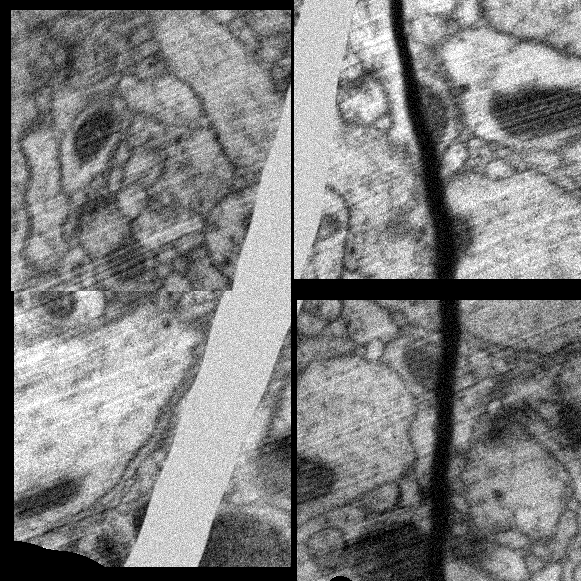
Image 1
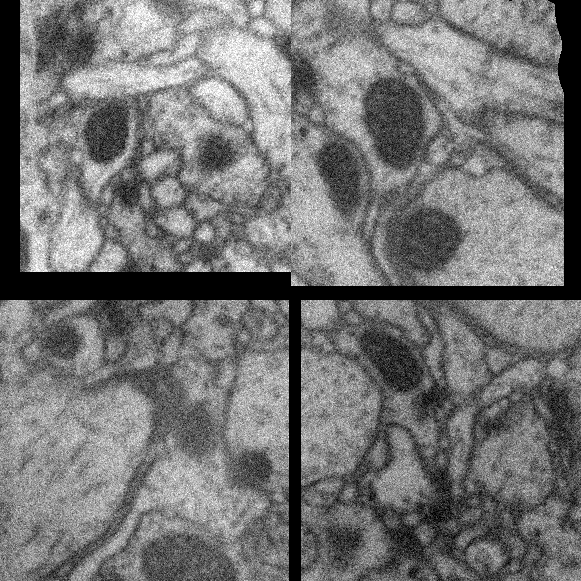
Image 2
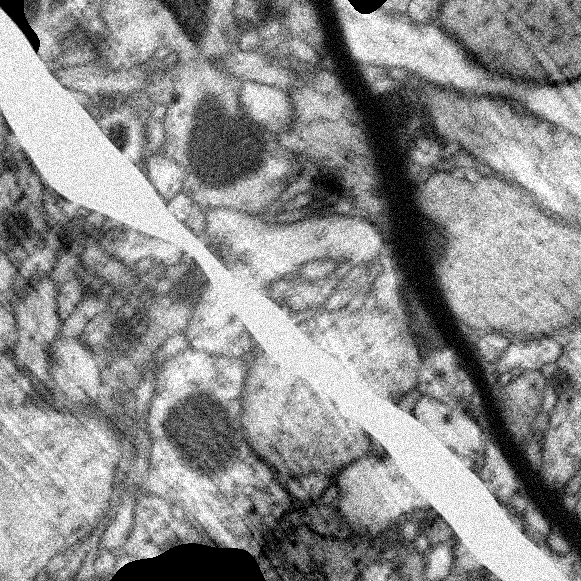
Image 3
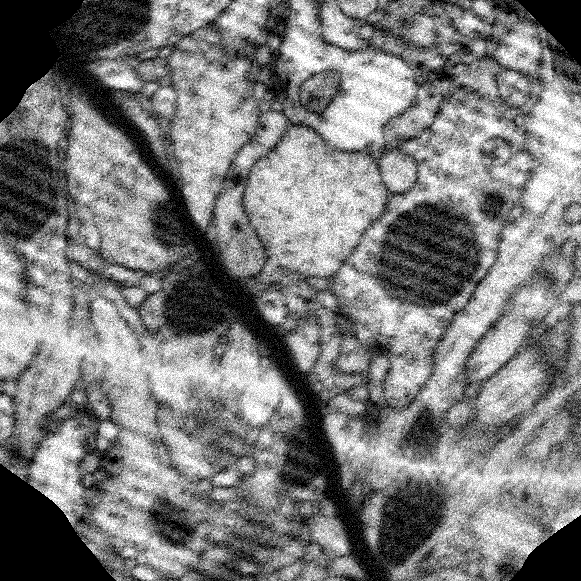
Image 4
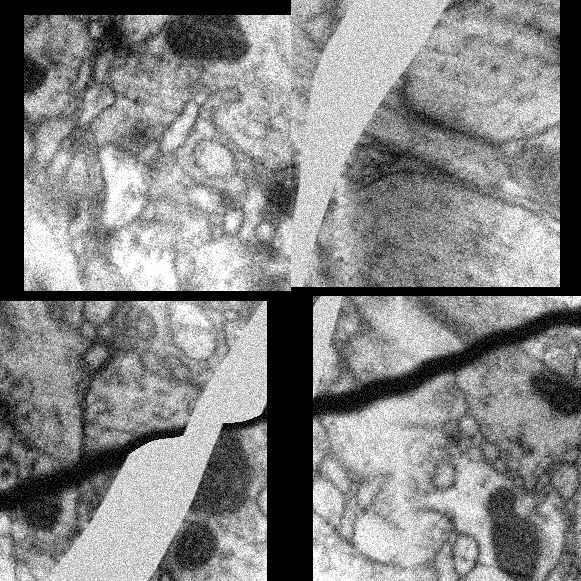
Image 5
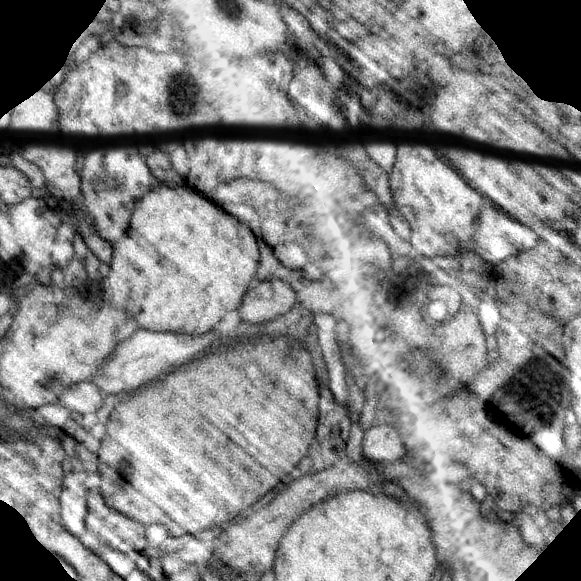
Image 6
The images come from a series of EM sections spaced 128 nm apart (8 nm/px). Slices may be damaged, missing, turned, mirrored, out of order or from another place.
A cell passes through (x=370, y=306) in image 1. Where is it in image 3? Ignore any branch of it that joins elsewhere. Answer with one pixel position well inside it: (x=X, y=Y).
(x=256, y=259)

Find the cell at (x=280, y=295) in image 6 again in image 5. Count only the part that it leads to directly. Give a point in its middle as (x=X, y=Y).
(x=373, y=362)

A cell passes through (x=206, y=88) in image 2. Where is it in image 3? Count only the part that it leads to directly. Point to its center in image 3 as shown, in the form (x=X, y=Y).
(x=275, y=108)

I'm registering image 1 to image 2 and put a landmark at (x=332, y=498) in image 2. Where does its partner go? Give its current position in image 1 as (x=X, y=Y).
(x=381, y=508)

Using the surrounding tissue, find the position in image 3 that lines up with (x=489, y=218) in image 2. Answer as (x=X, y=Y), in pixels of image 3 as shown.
(x=491, y=226)

